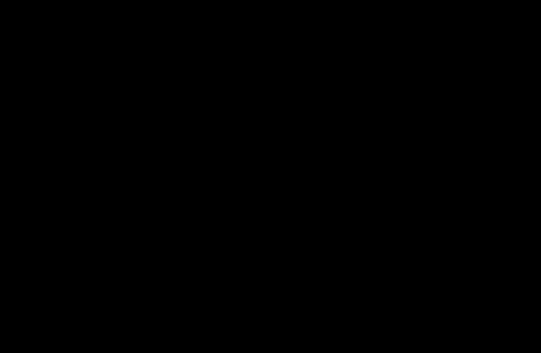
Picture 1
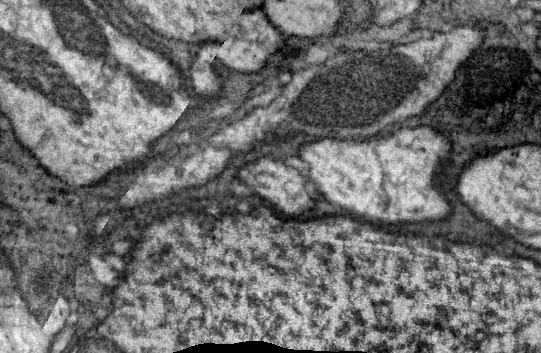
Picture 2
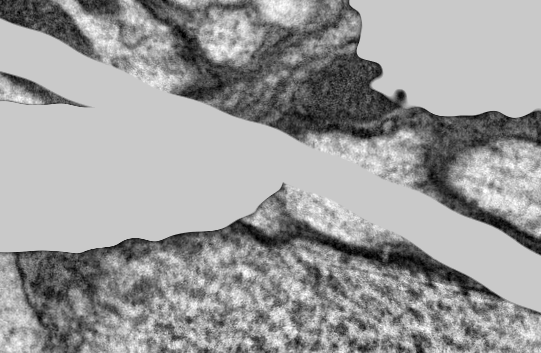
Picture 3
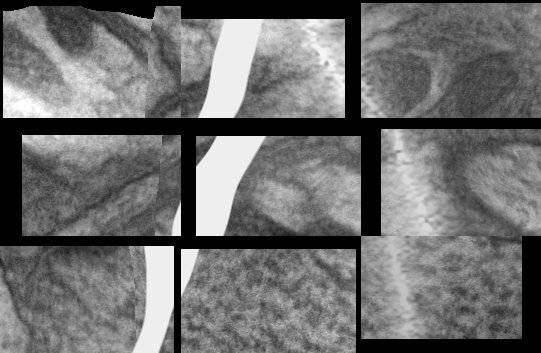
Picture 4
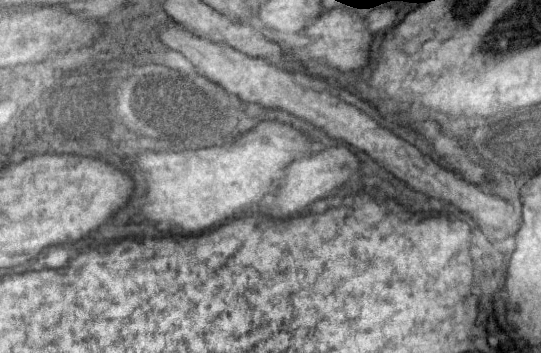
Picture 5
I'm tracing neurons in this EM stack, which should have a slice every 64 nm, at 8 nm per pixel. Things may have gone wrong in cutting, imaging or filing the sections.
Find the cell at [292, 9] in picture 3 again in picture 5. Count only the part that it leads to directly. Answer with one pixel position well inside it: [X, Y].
[293, 11]

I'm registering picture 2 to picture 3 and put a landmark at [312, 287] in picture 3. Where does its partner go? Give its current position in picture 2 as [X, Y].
[325, 264]

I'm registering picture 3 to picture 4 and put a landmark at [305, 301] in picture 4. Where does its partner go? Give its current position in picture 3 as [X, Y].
[285, 297]

